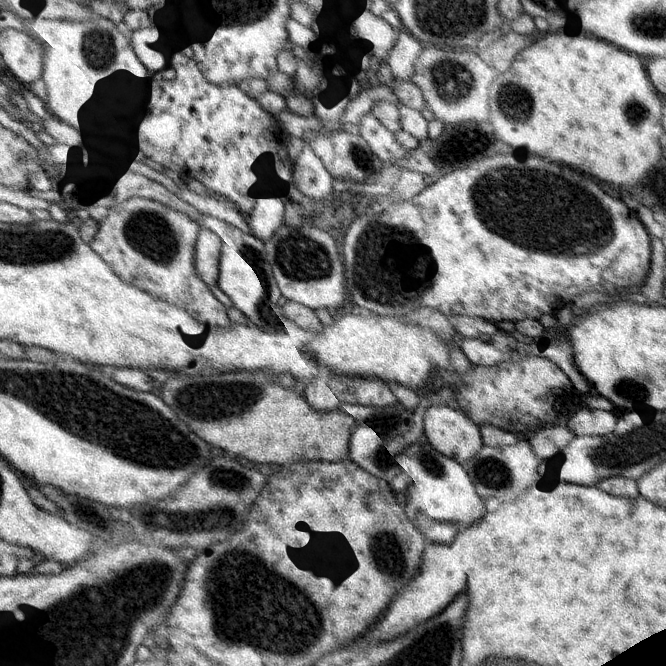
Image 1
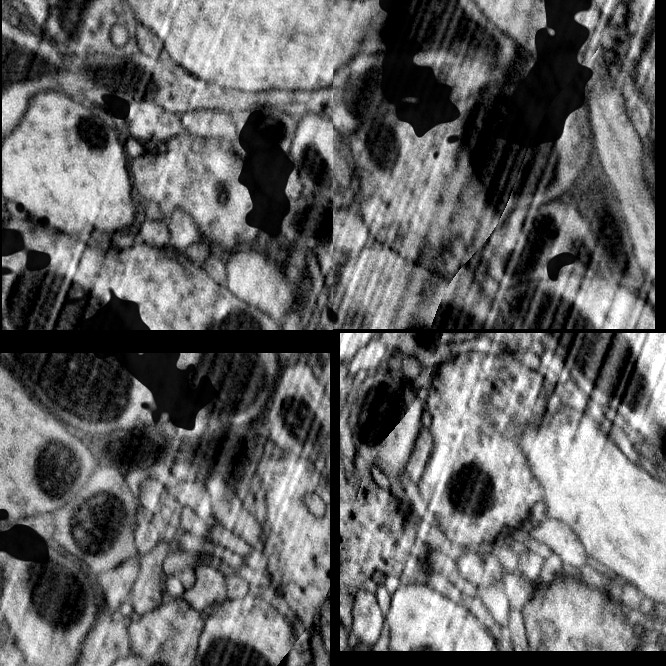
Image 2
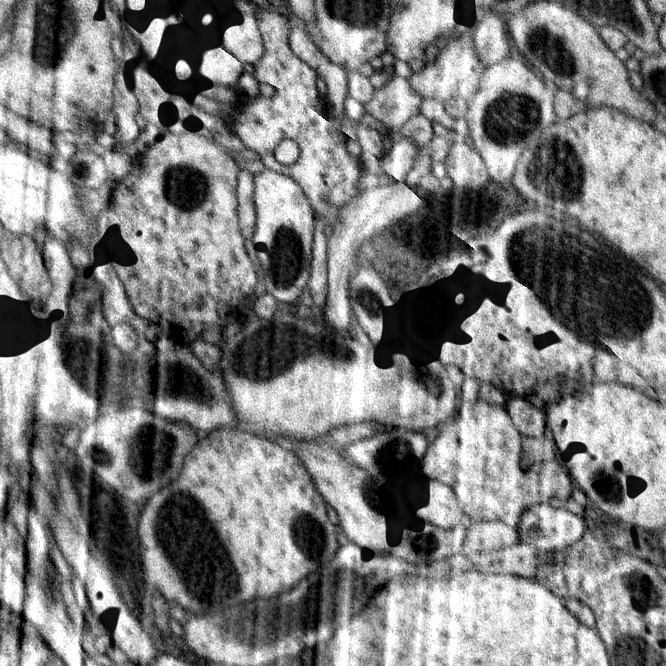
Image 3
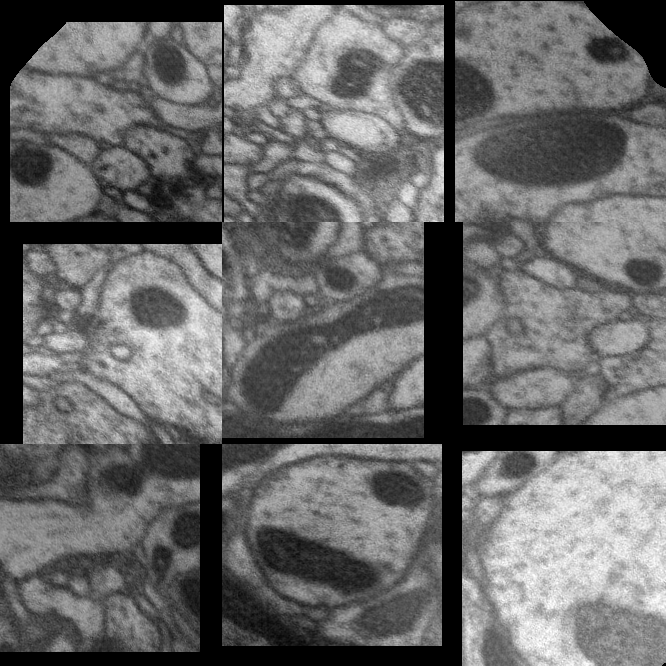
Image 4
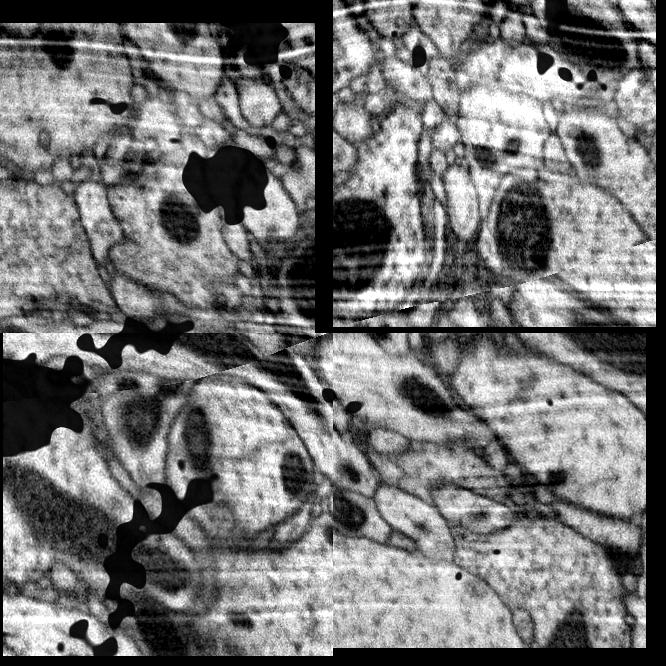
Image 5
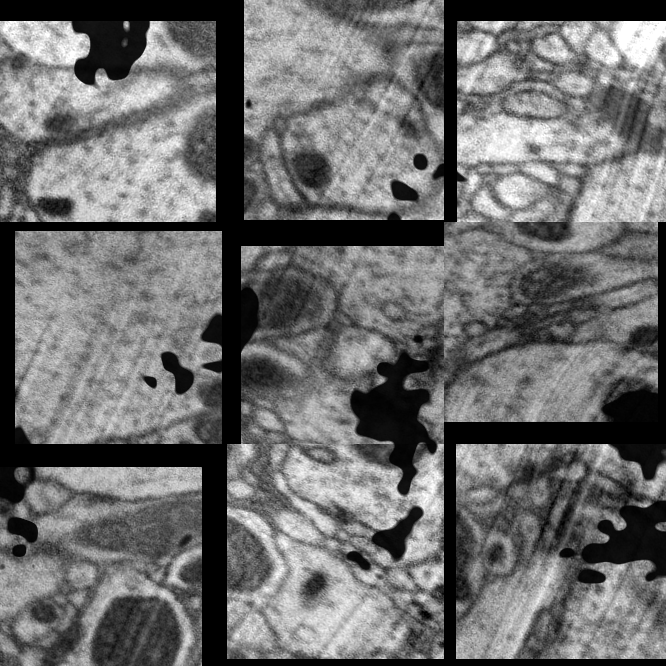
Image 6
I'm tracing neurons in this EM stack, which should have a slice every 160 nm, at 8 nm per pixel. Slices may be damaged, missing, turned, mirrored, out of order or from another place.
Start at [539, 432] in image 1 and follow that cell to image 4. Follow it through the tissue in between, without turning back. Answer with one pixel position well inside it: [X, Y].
[586, 400]

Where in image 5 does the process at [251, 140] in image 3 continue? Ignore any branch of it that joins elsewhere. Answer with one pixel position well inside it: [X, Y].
[306, 92]

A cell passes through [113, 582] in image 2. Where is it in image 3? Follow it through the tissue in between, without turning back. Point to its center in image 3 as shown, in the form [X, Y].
[490, 37]

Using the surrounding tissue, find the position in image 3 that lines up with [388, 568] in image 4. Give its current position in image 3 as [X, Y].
[240, 584]

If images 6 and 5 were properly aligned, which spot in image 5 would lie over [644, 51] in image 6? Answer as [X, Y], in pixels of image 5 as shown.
[196, 51]

